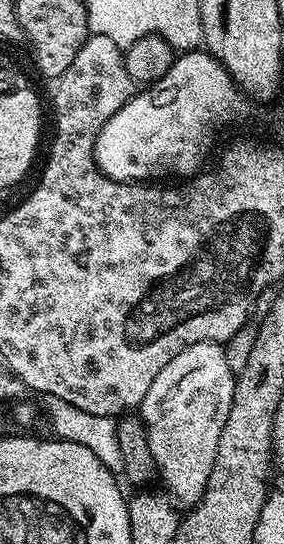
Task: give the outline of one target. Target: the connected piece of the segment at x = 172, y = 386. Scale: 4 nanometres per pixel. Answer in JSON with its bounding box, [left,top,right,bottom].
[140,343,236,508]

